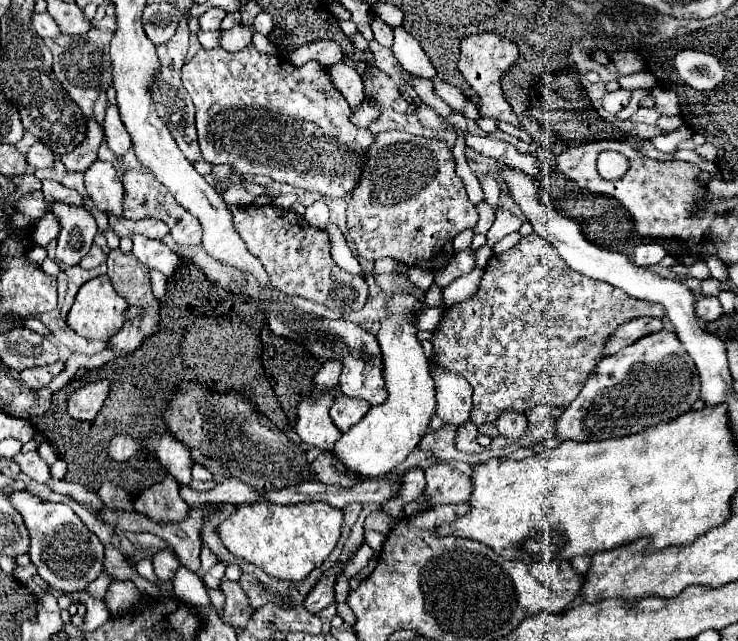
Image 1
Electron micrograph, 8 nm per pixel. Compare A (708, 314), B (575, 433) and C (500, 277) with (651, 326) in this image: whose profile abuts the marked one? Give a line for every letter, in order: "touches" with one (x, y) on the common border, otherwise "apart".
A: apart
B: touches (634, 342)
C: touches (627, 322)

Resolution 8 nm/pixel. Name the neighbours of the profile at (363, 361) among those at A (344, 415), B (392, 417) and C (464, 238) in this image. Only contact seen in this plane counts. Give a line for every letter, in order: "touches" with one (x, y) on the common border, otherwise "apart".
A: touches (358, 399)
B: touches (382, 372)
C: apart

